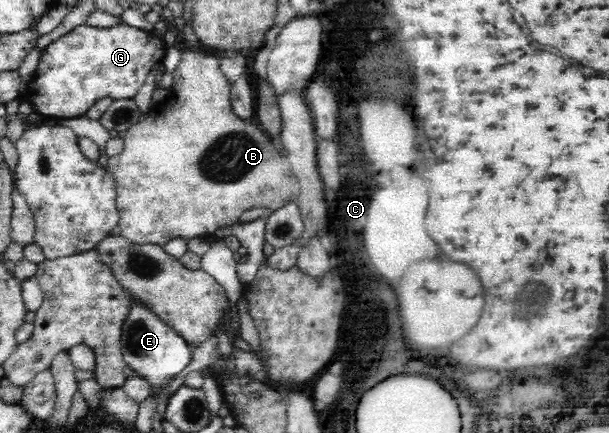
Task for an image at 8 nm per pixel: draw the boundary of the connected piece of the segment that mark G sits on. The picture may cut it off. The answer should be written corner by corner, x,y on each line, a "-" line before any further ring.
125,23
114,28
93,28
88,25
76,26
68,34
51,42
41,54
39,64
33,74
29,93
25,99
31,102
34,110
44,120
76,118
86,114
92,104
110,96
113,100
128,100
136,96
140,87
146,82
148,72
156,61
162,61
169,46
169,39
156,37
152,32
132,28

